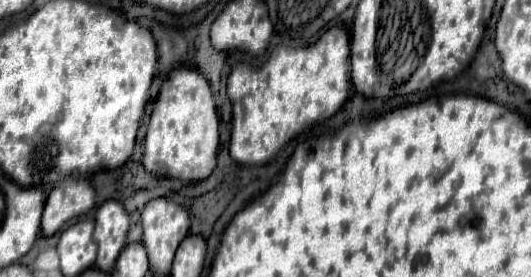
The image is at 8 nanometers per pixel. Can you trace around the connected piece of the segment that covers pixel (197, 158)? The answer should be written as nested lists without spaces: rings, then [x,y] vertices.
[[[175,67],[165,79],[145,135],[143,165],[153,175],[199,181],[211,175],[219,149],[219,115],[209,81],[189,67]]]

